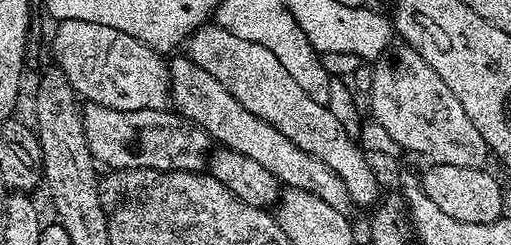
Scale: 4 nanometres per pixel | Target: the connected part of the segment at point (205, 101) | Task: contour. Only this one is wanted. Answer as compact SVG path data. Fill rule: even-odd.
M175 55L169 61L169 76L170 104L174 112L206 131L216 146L249 155L249 159L257 159L257 163L261 163L261 167L265 167L265 171L269 171L284 186L311 192L337 211L346 215L351 213L353 202L339 176L329 167L325 167L321 159L313 159L309 151L301 151L301 147L297 147L293 139L281 135L277 127L245 111L245 107L241 107L241 103L237 103L237 99L233 99L233 95L229 95L229 91L225 91L225 87L221 87L221 83L217 83L213 75L209 75L209 71L197 67L197 63L193 63L186 55Z

